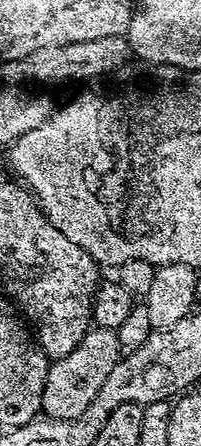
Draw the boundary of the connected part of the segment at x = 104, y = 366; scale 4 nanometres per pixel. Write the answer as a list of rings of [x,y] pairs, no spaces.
[[[93,327],[89,330],[78,346],[49,363],[40,403],[43,415],[50,420],[77,420],[86,406],[94,402],[94,394],[102,390],[102,382],[106,382],[121,355],[120,337],[113,329]]]

